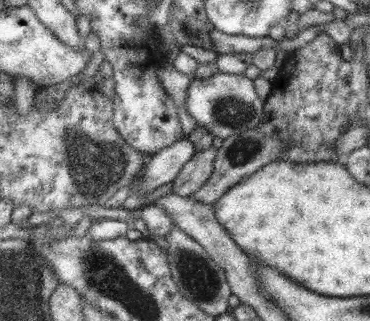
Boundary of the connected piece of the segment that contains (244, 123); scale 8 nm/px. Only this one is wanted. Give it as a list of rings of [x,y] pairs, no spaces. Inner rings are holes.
[[[218,71],[208,78],[192,77],[183,100],[185,111],[196,125],[208,130],[214,137],[225,139],[232,134],[255,128],[263,117],[263,102],[246,75],[235,75]]]

